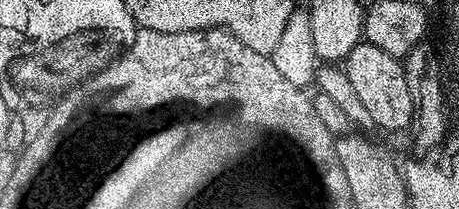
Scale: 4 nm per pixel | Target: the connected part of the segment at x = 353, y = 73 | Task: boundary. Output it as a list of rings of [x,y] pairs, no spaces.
[[[363,40],[345,56],[342,69],[350,78],[364,107],[373,117],[376,128],[380,130],[404,130],[414,122],[414,95],[412,85],[408,82],[405,63],[399,58],[390,56],[390,52],[382,52],[382,48],[374,48],[374,44]]]

